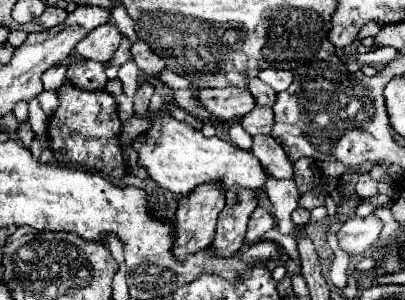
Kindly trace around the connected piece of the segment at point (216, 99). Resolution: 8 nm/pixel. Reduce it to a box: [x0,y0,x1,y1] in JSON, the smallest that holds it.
[200,88,256,120]

